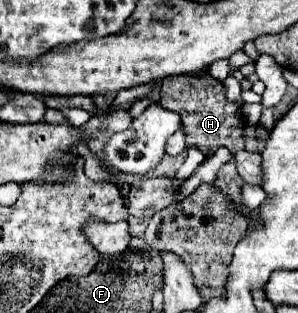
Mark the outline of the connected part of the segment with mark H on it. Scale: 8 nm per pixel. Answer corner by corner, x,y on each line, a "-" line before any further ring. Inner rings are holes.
177,75
163,79
159,105
181,115
183,127
187,131
187,147
197,145
201,151
205,151
205,155
221,145
227,147
231,153
243,149
241,109
227,101
221,81
213,79
211,75
205,75
201,79
195,75

